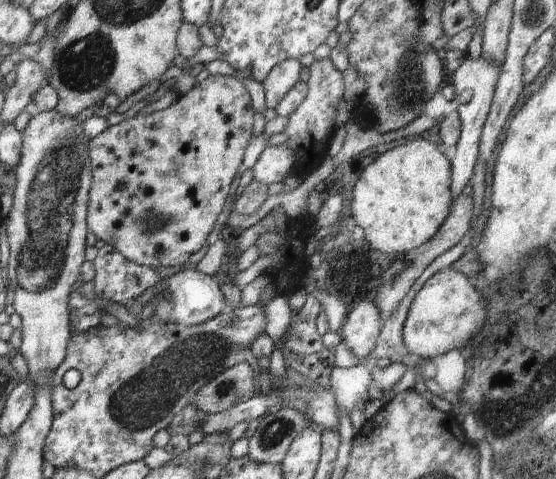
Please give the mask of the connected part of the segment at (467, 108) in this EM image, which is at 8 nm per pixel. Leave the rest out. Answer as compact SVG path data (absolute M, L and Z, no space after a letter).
M481 55L476 59L471 59L466 56L460 67L451 74L452 85L458 93L457 100L459 101L455 111L459 113L461 123L460 137L456 143L454 158L451 160L451 194L453 199L463 193L462 190L472 177L472 170L479 156L481 133L493 102L500 70L501 65L487 57Z

